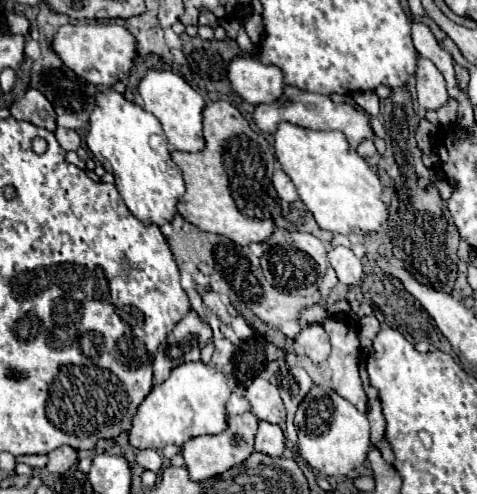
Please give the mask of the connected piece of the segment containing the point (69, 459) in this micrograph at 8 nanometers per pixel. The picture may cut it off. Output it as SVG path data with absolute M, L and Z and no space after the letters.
M60 446L56 450L52 450L48 454L48 464L46 468L50 472L56 472L56 474L64 474L66 470L70 470L72 466L76 464L76 450L70 448L70 446Z

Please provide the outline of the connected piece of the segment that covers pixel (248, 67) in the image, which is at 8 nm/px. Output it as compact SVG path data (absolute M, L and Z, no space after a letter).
M236 56L228 64L228 82L234 94L248 104L270 104L282 96L284 78L276 66L266 66L258 58Z

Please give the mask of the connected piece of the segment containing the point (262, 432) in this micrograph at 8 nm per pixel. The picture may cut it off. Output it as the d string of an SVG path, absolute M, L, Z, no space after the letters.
M260 422L258 436L256 436L256 452L268 454L268 456L282 456L284 452L284 434L280 426Z

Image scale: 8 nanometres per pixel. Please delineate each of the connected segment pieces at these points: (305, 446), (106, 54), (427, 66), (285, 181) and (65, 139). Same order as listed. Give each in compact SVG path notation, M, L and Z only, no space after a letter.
M312 386L308 396L300 402L294 424L298 428L298 452L320 476L346 476L366 462L370 450L370 422L364 412L358 412L336 390Z
M66 24L52 40L52 50L60 60L76 72L76 76L96 86L112 86L118 80L126 80L136 58L136 40L126 28L108 24Z
M418 56L416 58L416 92L418 92L418 104L424 110L438 110L448 104L448 90L444 76L434 66L432 60Z
M276 170L276 172L274 172L272 184L274 184L274 188L276 188L276 192L278 192L278 196L280 196L282 200L286 200L286 202L298 200L298 192L296 192L292 180L290 180L282 170Z
M56 128L56 140L64 150L78 150L82 140L74 130L66 130L66 128Z

